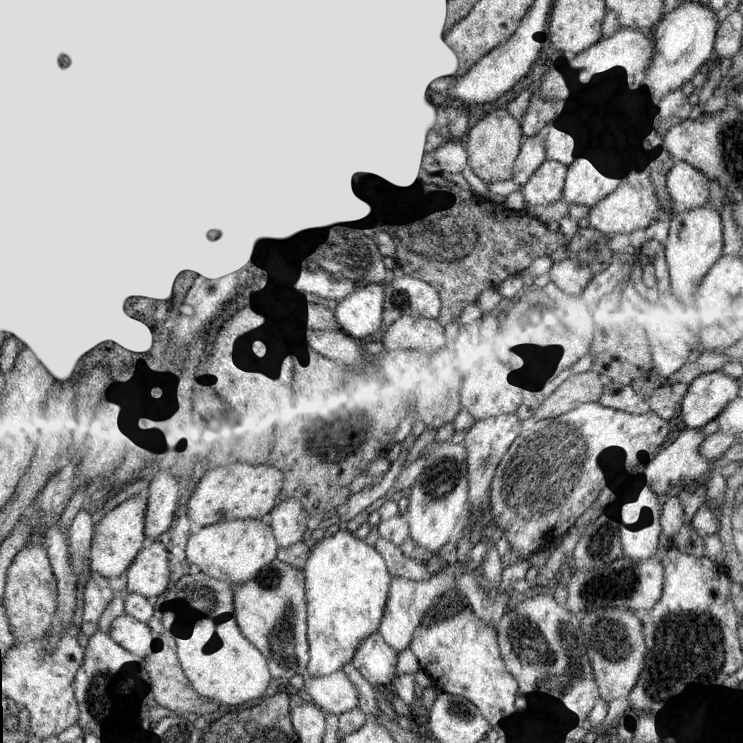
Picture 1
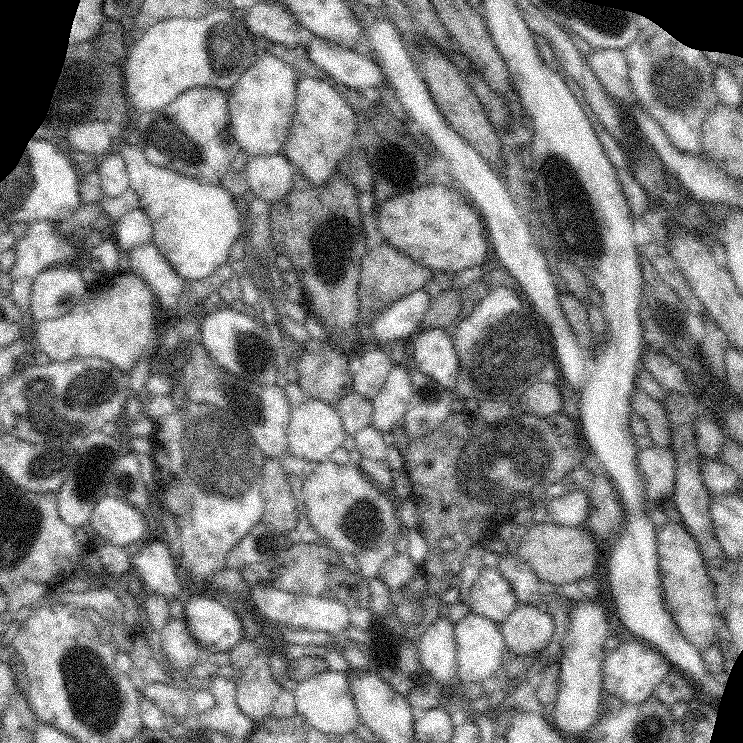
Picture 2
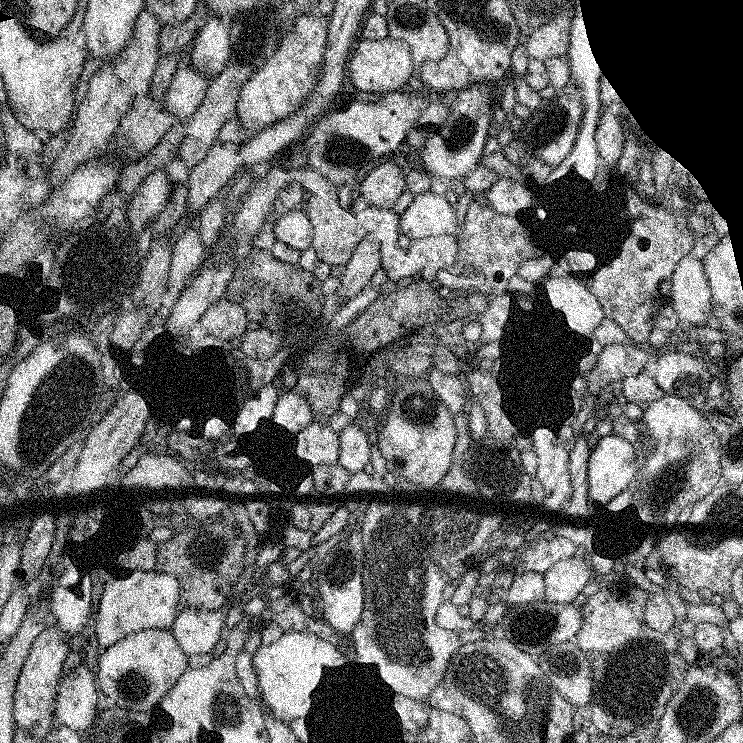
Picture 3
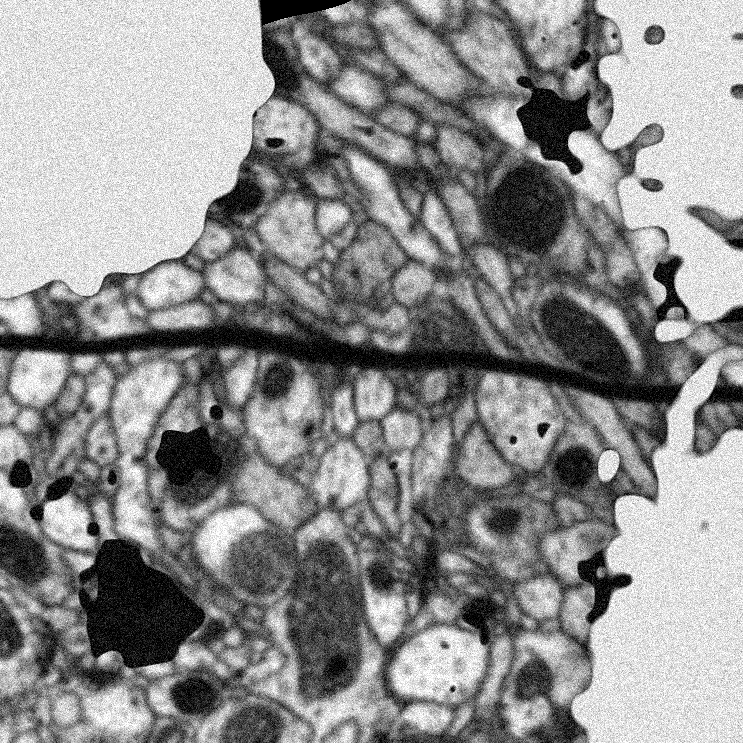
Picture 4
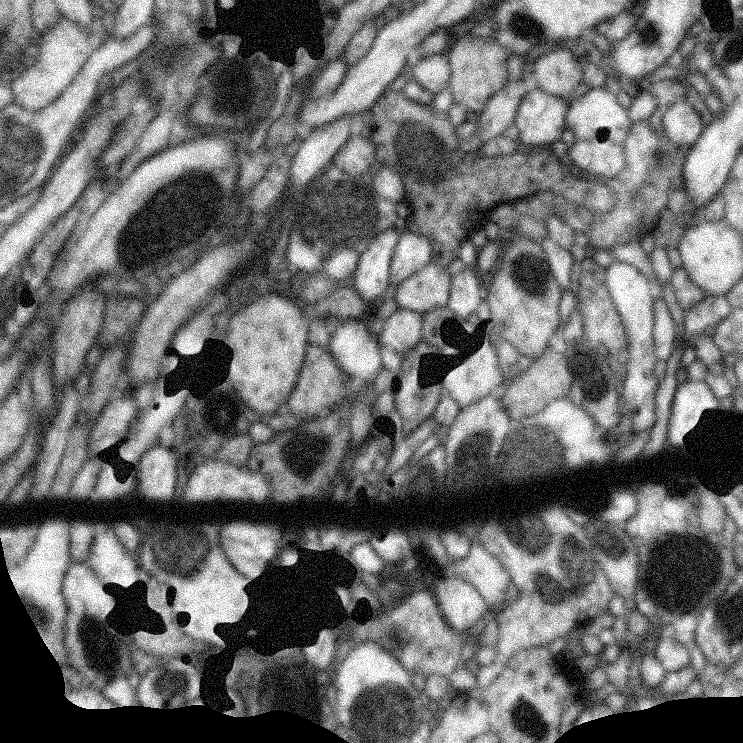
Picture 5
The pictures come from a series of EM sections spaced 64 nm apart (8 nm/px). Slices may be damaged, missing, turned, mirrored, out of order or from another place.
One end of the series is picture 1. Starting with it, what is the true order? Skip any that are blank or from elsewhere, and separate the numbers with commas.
1, 2, 5, 3, 4

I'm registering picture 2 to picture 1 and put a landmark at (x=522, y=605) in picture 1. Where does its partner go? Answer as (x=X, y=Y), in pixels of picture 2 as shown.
(x=121, y=395)

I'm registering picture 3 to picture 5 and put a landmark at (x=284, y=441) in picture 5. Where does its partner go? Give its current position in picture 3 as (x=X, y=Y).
(x=189, y=540)

